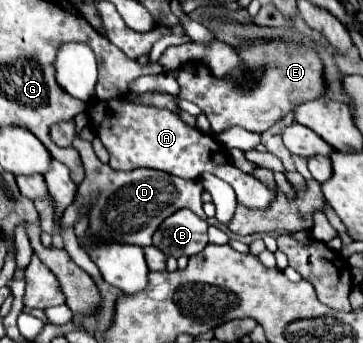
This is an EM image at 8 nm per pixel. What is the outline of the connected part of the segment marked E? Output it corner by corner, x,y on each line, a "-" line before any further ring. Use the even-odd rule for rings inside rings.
282,40
232,48
240,56
242,64
224,78
216,78
200,60
188,60
176,70
176,80
180,84
178,96
202,108
214,134
220,134
230,126
242,126
250,132
264,132
300,100
318,98
326,92
324,64
316,48

